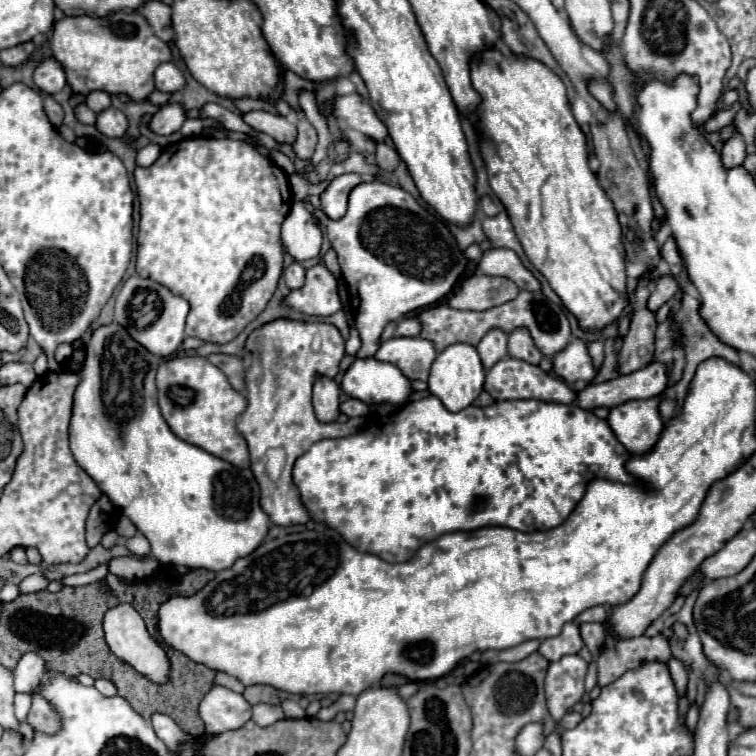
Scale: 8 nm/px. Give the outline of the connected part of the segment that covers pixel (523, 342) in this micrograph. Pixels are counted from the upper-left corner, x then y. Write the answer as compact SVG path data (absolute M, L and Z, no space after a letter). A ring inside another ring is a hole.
M517 328L509 334L509 356L521 358L529 364L539 364L541 362L541 352L533 344L533 338L527 328Z

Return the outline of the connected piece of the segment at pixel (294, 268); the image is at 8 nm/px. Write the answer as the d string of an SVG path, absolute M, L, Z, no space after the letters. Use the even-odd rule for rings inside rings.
M293 262L289 268L285 268L283 276L285 276L285 282L287 282L287 286L291 290L297 290L297 288L301 288L305 284L305 270L303 270L303 266L299 262Z

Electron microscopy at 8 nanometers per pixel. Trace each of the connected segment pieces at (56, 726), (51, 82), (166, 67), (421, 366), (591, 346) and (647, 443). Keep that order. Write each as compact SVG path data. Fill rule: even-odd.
M33 694L27 722L35 732L43 734L57 734L57 730L61 730L61 718L57 718L57 712L49 706L49 702L45 702L45 698L41 698L41 694Z
M53 58L43 60L33 74L33 82L35 86L43 92L43 94L57 94L67 82L65 82L65 74L61 70L61 64L55 62Z
M171 62L159 64L155 68L153 78L155 78L155 90L159 90L159 92L173 94L173 92L177 92L177 90L181 90L185 86L183 74Z
M389 338L381 342L375 358L395 364L409 380L427 380L429 368L437 352L431 340L425 338Z
M594 341L588 344L588 351L597 371L600 370L604 359L604 344L601 341Z
M657 396L647 400L629 400L621 406L611 408L607 422L617 440L633 456L649 454L649 450L653 450L657 444L661 430L667 426L667 422L661 418L659 402L661 398Z

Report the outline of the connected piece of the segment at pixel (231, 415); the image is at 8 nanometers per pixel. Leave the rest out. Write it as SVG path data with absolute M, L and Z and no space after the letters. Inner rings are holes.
M181 356L163 362L157 370L157 398L161 414L177 438L199 446L237 468L249 466L247 444L235 430L237 416L245 410L247 400L229 386L225 374L207 362L207 358Z

